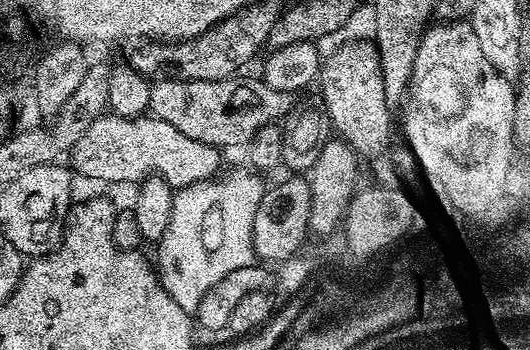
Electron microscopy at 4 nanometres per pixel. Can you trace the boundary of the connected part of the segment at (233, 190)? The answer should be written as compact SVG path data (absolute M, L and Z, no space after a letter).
M246 172L201 180L173 193L170 221L156 244L156 271L166 293L182 308L197 309L204 294L208 294L224 274L232 274L232 270L256 263L252 222L256 218L256 206L262 197L264 184L258 181L261 179L257 175Z

